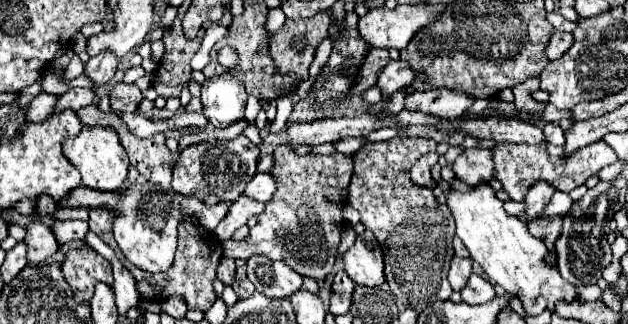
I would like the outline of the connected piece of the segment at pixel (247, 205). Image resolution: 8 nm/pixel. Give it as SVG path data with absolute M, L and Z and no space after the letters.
M240 197L230 205L228 215L220 221L220 225L214 229L214 235L218 241L226 241L232 237L232 233L242 227L250 217L258 217L264 211L264 203L258 203L250 197Z

